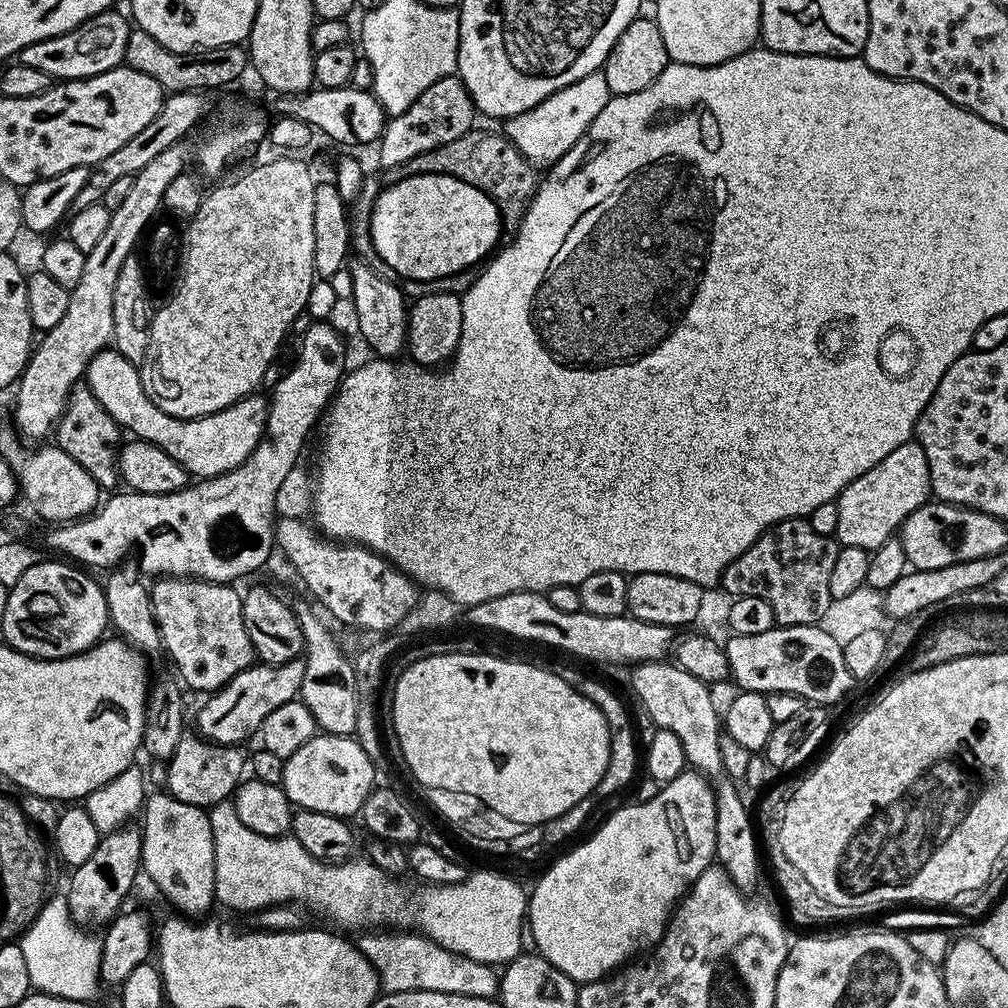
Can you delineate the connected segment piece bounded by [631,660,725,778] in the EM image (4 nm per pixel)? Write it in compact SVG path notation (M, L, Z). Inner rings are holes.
M664 660L639 664L631 672L633 672L632 686L636 696L640 699L641 706L648 711L649 718L656 723L655 727L657 729L665 728L676 735L678 742L682 742L685 761L701 776L709 778L723 777L725 770L722 762L722 750L720 749L722 716L718 708L716 712L716 704L712 701L713 689L709 685L702 683L700 679L694 678L688 671L682 670L679 665Z

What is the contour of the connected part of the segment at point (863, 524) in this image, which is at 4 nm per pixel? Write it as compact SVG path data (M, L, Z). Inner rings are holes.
M915 442L900 444L898 450L890 450L878 466L870 466L866 474L854 478L854 482L847 484L839 496L836 497L838 506L838 530L835 539L846 548L865 548L868 553L875 552L878 546L882 546L887 540L893 539L904 525L904 520L914 514L922 505L929 503L932 483L930 482L930 470L926 462L926 454L922 446Z

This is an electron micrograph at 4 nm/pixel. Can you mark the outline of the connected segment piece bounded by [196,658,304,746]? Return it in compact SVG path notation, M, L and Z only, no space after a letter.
M300 658L285 664L253 663L205 699L208 701L196 716L199 735L214 744L243 745L247 736L259 733L262 722L266 722L273 710L299 697L303 672L304 661Z

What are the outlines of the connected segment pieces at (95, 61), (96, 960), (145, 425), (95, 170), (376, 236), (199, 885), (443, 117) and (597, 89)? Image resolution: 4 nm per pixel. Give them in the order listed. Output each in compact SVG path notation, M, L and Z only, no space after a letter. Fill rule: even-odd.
M109 10L79 24L66 34L58 34L54 38L46 38L42 42L34 42L18 53L19 63L34 66L52 76L53 81L89 80L111 68L119 68L124 64L126 54L126 38L130 31L130 20L117 10Z
M65 895L54 896L45 901L38 918L18 942L26 961L29 985L54 997L91 1001L90 998L95 996L102 982L100 968L103 941L95 933L84 931L72 922Z
M105 350L100 352L90 363L86 373L86 383L88 389L102 402L102 406L114 418L114 422L120 425L121 429L132 431L133 437L148 441L149 444L156 444L174 462L178 462L187 472L196 478L211 478L221 476L230 470L234 470L258 446L258 442L264 439L264 427L268 417L268 400L260 397L260 394L243 396L238 402L226 406L209 416L199 416L193 420L180 420L176 416L166 414L164 409L158 407L153 400L148 397L146 390L140 381L140 369L132 364L122 353L115 350Z
M174 92L165 95L164 104L158 111L157 117L144 130L139 131L134 138L130 138L124 146L119 147L109 157L102 158L102 162L98 162L89 171L86 186L82 186L82 190L78 190L78 198L74 198L72 212L83 210L85 206L101 203L106 189L116 179L135 176L138 170L142 170L142 166L147 166L152 159L158 158L158 154L162 154L162 150L181 143L185 139L184 135L199 122L202 116L207 114L208 99L209 97L202 92Z
M424 173L397 179L393 183L377 198L368 228L372 231L372 252L380 255L381 262L398 275L408 280L426 276L429 281L452 277L466 266L478 265L480 259L483 261L501 243L502 221L496 203L489 193L470 186L470 182L462 182L453 176L439 176L438 173Z
M152 790L145 795L142 803L141 860L142 872L152 879L152 884L177 908L177 913L188 918L200 918L208 912L216 900L216 883L214 882L214 834L210 818L205 809L178 802L166 790Z
M459 75L442 77L434 82L404 113L391 117L385 123L384 132L378 141L380 148L380 164L389 170L395 170L400 164L446 142L454 142L454 138L462 138L462 134L473 131L472 124L478 120L476 104L472 95L466 90Z
M592 72L547 96L542 103L522 115L509 117L504 124L504 134L529 161L538 166L551 166L573 148L581 134L588 131L590 122L602 112L611 97L604 74Z

